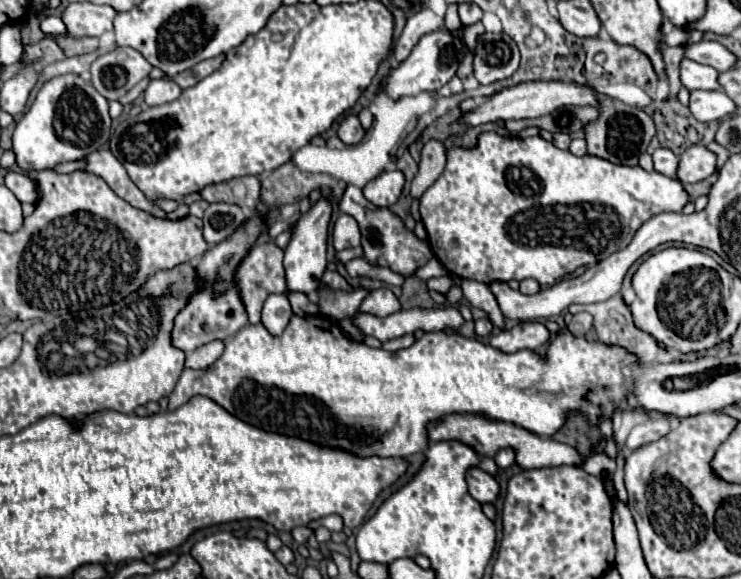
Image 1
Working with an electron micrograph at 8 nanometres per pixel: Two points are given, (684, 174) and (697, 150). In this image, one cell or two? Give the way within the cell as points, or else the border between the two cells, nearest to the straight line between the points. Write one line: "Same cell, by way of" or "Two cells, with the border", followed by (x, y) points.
Same cell, by way of (694, 162)

